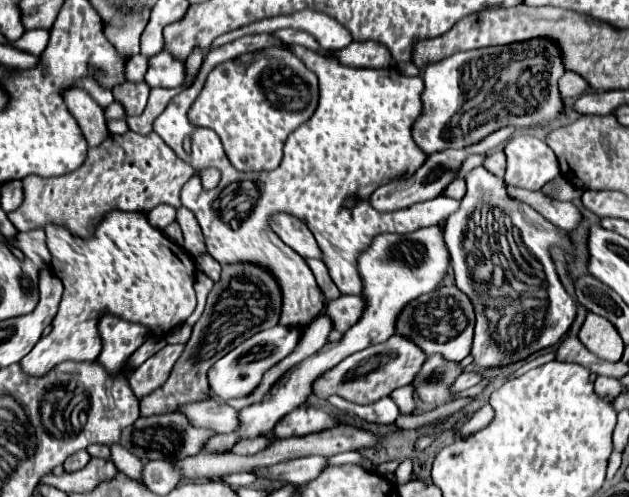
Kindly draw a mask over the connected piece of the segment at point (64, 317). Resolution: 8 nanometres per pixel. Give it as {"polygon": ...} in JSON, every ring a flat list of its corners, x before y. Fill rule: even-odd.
{"polygon":[[112,211,104,217,100,227,94,231,90,239,72,237,72,233,58,225,46,225,46,243,52,253,52,263,57,263,56,273,64,283,64,295,58,307,58,313,52,321,52,331,42,337,36,347,20,361,22,369,30,375,42,377,60,361,94,361,102,351,102,341,98,337,98,317,100,311,110,311,126,321,136,321,152,329,156,335,168,335,174,327,182,325,192,311,196,309,196,295,194,295,194,275,196,265,192,257,174,241,170,241,160,229,148,223,146,213,122,213]]}

